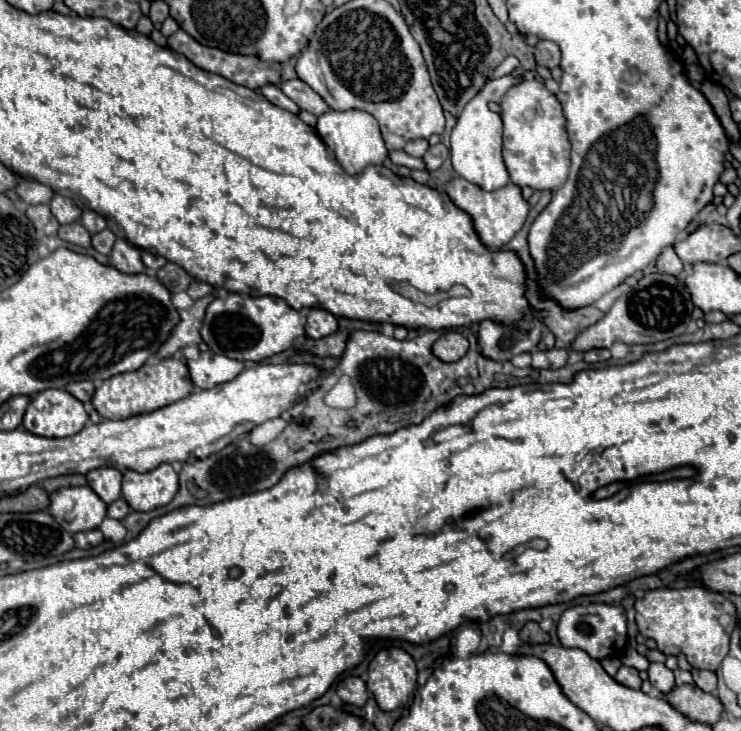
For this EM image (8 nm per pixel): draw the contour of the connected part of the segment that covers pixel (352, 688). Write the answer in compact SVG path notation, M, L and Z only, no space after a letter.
M347 677L339 683L337 687L337 695L349 703L349 705L355 705L355 707L363 707L365 701L367 701L367 687L365 687L365 681L359 679L359 677Z

